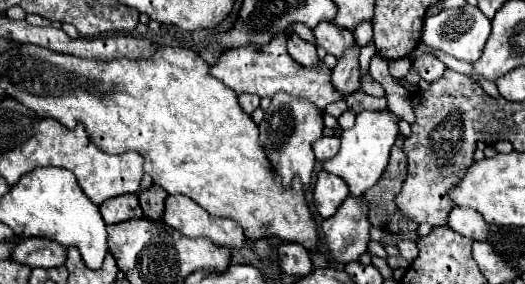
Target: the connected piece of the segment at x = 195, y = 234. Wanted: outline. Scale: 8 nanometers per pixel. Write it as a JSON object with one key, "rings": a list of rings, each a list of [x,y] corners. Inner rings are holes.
{"rings":[[[179,194],[167,198],[163,222],[167,226],[177,228],[181,234],[189,238],[207,238],[227,248],[237,248],[243,246],[245,242],[243,228],[235,220],[211,216],[207,210],[197,206],[191,198]]]}

